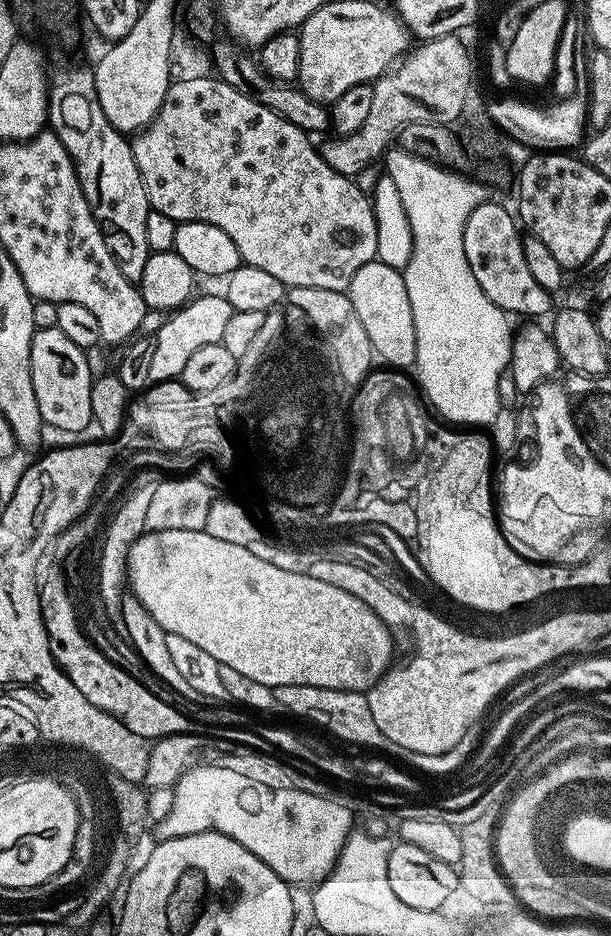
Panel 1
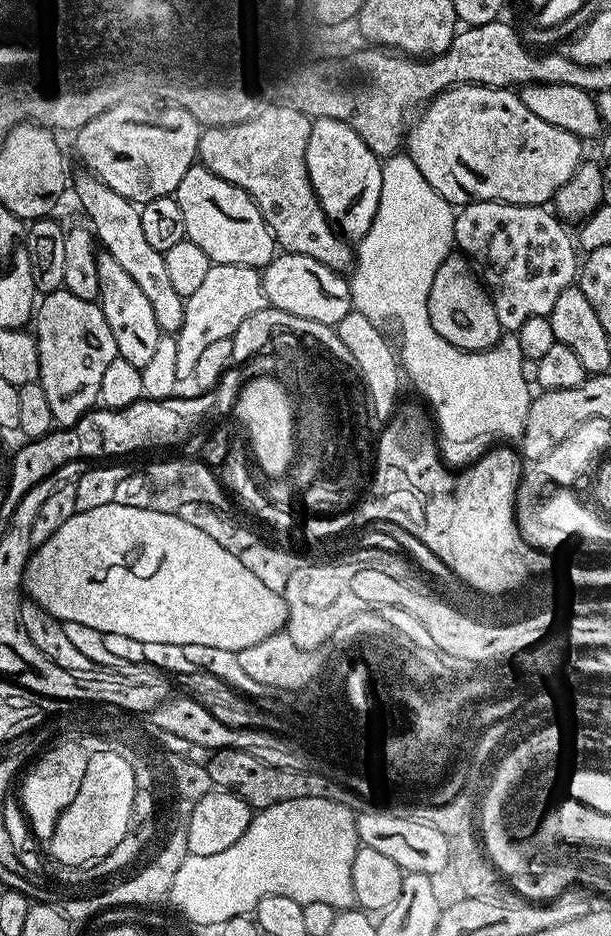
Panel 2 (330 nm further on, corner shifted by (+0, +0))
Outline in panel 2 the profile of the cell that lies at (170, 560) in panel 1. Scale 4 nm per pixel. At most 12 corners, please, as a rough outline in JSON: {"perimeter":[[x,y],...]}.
{"perimeter":[[76,511],[28,559],[54,619],[252,650],[279,592],[174,512]]}

